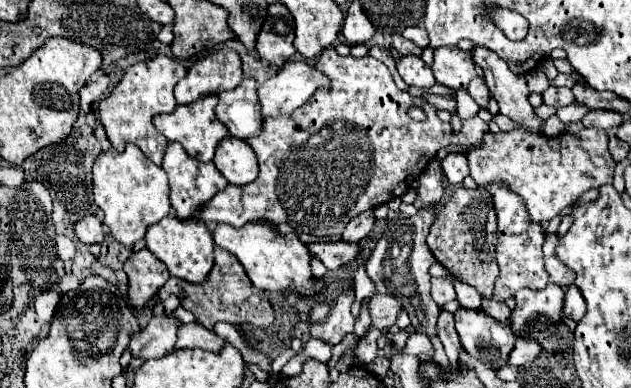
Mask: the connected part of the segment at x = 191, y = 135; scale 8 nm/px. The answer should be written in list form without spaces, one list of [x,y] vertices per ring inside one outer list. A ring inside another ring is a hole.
[[[214,95],[214,97],[202,97],[202,101],[196,101],[194,105],[186,105],[186,107],[184,105],[178,105],[174,113],[156,115],[154,117],[154,127],[170,143],[172,141],[180,143],[192,159],[196,159],[196,161],[212,161],[218,141],[222,141],[228,135],[228,129],[214,115],[216,103],[218,103],[218,97]]]

